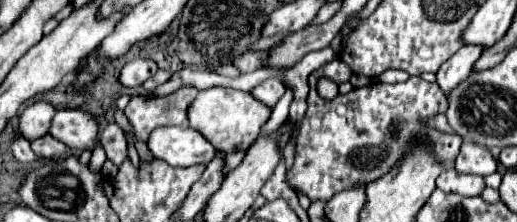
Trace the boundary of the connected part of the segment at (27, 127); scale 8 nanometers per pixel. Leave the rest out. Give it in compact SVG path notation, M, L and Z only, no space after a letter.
M33 102L31 106L27 106L19 116L19 128L25 134L25 138L35 140L47 134L53 114L55 108L49 102Z

